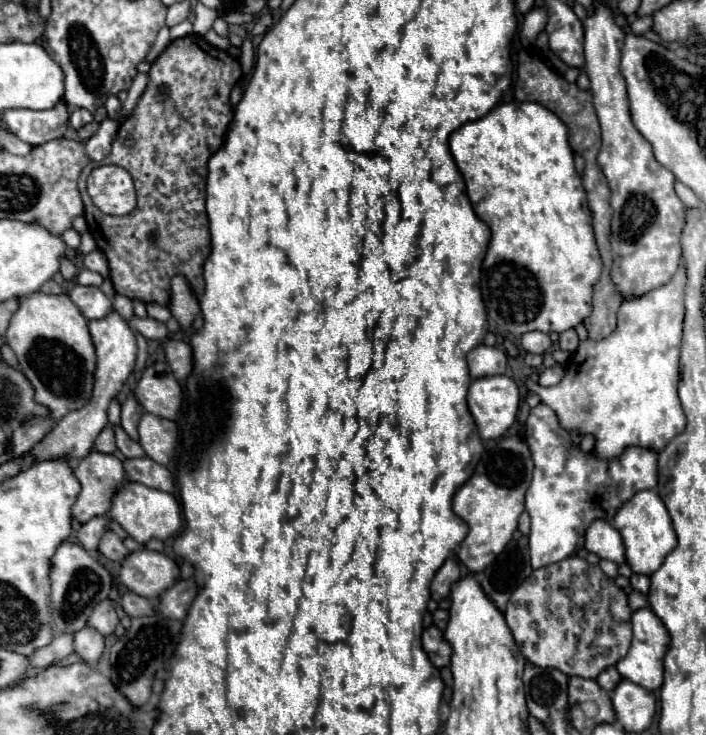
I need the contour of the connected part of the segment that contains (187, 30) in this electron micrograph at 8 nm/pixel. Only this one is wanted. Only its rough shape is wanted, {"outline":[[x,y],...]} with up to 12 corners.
{"outline":[[189,20],[172,27],[170,38],[175,40],[192,35],[193,24]]}

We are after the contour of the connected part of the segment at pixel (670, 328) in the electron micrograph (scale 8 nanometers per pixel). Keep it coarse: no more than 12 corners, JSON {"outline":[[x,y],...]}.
{"outline":[[685,267],[535,387],[595,457],[683,431]]}

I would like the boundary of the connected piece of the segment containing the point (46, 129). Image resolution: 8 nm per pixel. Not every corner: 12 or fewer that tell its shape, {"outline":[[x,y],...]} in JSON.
{"outline":[[67,105],[9,109],[3,123],[21,141],[41,145],[67,131]]}

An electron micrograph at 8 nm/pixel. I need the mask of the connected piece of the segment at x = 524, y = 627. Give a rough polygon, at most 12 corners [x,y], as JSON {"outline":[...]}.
{"outline":[[573,555],[505,611],[523,657],[595,679],[631,647],[627,595]]}

